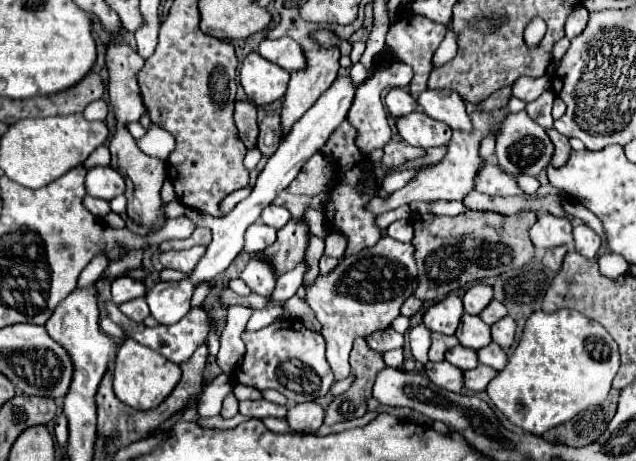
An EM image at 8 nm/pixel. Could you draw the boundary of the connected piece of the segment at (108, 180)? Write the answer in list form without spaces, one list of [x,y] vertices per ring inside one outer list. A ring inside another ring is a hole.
[[[96,165],[86,175],[86,191],[92,197],[110,201],[116,195],[124,193],[124,179],[122,175],[118,175],[118,171],[114,171],[114,167]]]

